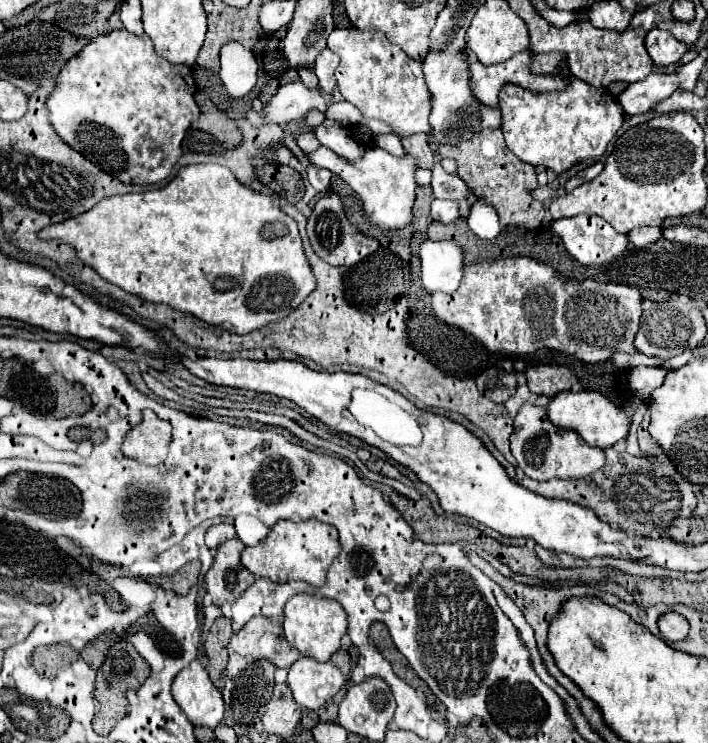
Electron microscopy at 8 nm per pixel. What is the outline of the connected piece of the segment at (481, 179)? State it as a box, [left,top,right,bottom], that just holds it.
[435,129,543,229]

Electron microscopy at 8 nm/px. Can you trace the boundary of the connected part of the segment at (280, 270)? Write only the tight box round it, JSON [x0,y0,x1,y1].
[39,163,315,335]

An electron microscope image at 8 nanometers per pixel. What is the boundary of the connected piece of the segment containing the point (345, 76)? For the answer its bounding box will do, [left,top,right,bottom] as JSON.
[327,27,431,139]

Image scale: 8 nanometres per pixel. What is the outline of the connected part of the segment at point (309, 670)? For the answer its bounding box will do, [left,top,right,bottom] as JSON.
[289,657,345,709]

